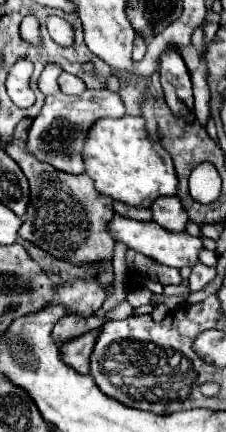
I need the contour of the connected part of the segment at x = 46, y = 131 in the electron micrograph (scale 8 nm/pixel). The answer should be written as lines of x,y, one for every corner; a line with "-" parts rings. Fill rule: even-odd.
86,90
82,96
66,96
62,92
50,94
44,100
40,114
32,120
28,130
26,150
40,162
54,166
56,170
66,170
68,174
84,172
84,138
88,134
88,126
100,118
122,118
124,104
120,96
112,90

